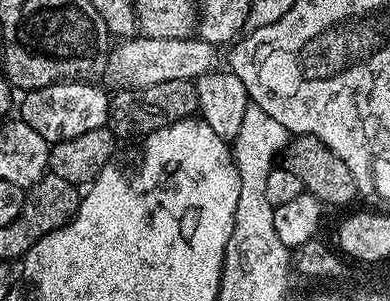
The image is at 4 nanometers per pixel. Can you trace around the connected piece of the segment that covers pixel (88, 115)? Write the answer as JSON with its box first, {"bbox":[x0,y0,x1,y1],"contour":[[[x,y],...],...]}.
{"bbox":[19,79,109,144],"contour":[[[86,79],[76,81],[58,81],[48,87],[32,89],[21,94],[19,120],[28,124],[47,144],[54,144],[64,139],[76,138],[87,131],[103,128],[109,122],[109,92]]]}

